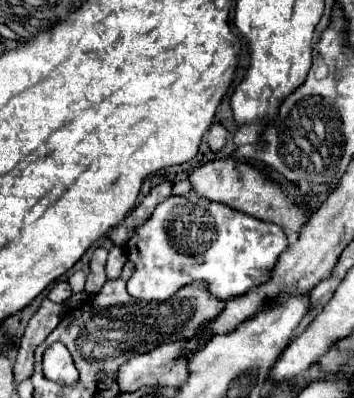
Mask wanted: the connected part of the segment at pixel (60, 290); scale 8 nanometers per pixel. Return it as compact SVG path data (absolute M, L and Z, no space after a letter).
M58 281L58 283L50 289L48 299L54 301L54 303L64 303L70 295L72 295L72 287L70 287L70 283L68 283L68 281Z

